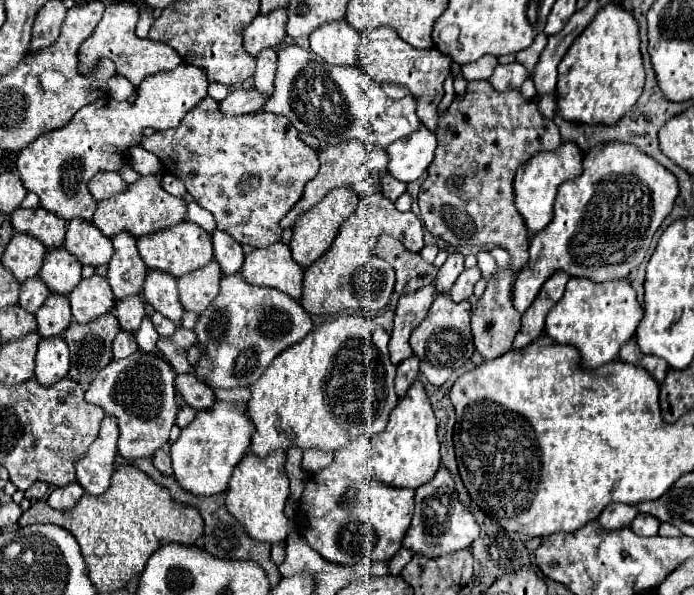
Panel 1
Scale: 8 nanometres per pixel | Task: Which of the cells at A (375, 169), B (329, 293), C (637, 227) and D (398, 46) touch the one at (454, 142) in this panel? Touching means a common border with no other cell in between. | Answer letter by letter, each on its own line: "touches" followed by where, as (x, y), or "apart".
A: apart
B: touches (421, 221)
C: touches (526, 260)
D: touches (437, 122)

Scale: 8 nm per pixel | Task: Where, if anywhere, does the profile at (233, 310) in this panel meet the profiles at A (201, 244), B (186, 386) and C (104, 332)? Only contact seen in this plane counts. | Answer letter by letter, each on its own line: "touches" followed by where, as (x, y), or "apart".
A: apart
B: touches (202, 380)
C: apart

